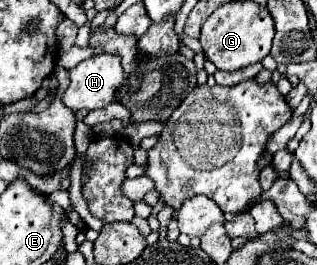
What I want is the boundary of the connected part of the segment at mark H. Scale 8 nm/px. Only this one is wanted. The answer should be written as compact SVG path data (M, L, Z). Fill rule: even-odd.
M103 54L91 56L79 62L73 70L69 70L69 86L63 90L61 102L73 112L81 108L87 108L87 110L105 108L107 104L113 102L115 88L121 84L121 80L123 80L123 70L121 70L117 56L103 56Z

